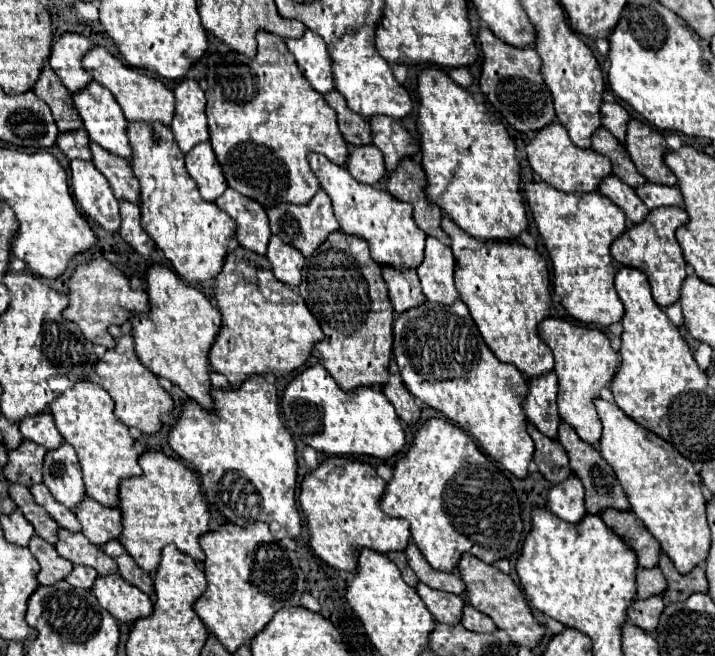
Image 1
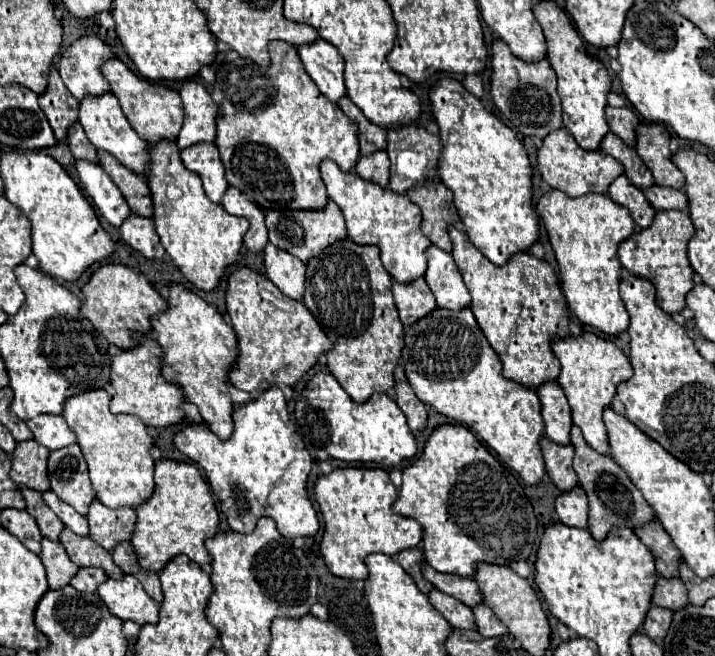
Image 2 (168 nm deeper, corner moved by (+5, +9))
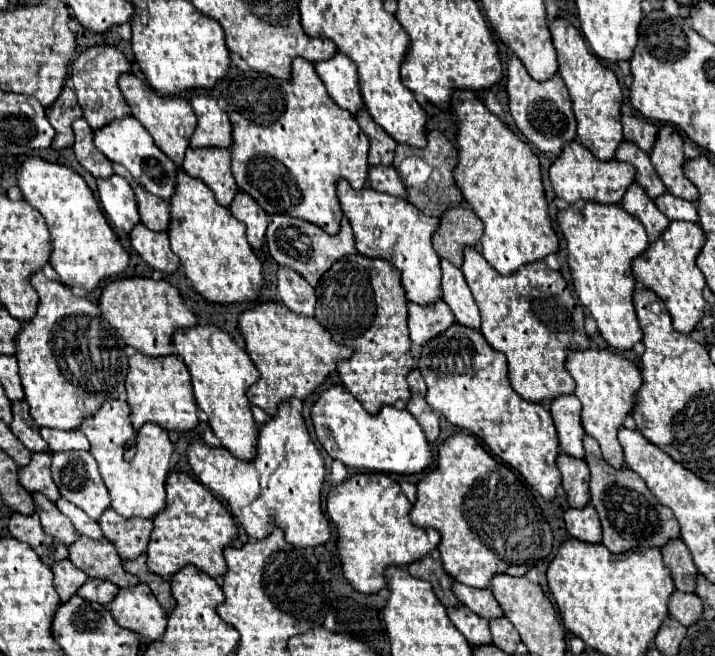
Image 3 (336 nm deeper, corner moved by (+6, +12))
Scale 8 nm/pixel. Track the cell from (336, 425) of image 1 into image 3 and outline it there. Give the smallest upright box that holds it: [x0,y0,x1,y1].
[312,386,434,474]

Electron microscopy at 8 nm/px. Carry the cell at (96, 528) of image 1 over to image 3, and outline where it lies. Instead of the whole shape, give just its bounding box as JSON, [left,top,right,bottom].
[98,508,154,560]

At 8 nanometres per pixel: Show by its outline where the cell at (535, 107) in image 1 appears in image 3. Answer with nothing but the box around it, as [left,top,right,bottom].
[508,56,576,158]

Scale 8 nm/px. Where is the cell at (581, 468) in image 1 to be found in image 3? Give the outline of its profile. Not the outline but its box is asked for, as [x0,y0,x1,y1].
[584,436,680,552]

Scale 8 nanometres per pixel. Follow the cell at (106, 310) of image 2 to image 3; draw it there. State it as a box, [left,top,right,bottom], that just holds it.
[100,278,198,356]

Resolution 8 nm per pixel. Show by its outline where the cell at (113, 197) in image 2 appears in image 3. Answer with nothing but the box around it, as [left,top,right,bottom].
[98,174,140,232]

